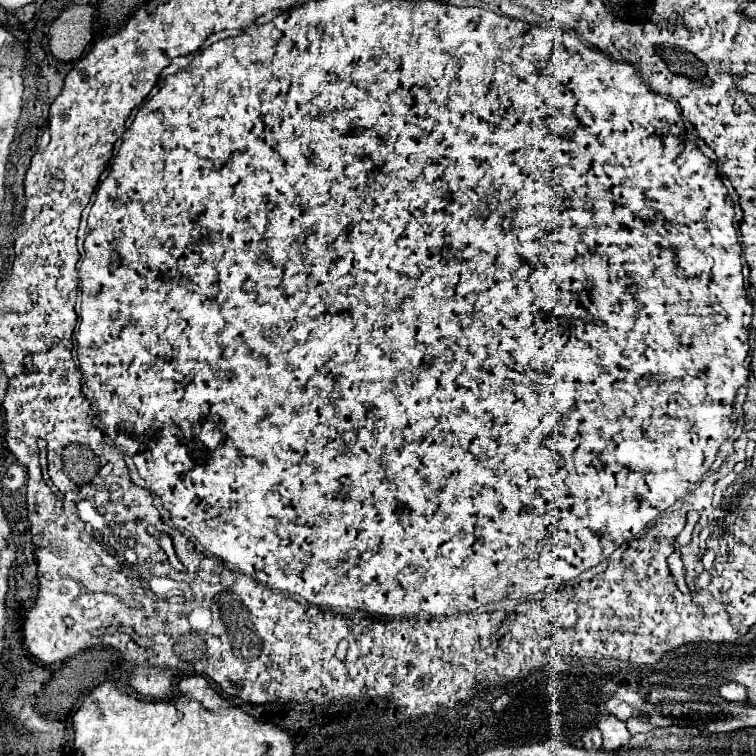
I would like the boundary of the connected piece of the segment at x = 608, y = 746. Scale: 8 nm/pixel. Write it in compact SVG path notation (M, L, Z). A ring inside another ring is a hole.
M609 715L609 717L603 717L597 725L603 733L603 751L607 755L615 755L621 747L625 747L631 739L627 727L623 721L619 721L617 717Z

